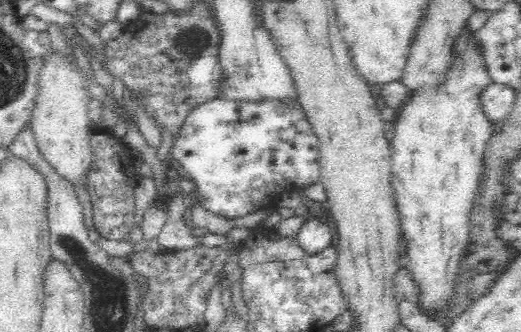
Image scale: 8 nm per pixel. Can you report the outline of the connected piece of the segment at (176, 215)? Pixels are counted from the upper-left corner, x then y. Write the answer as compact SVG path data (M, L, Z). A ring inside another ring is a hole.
M170 195L165 204L167 219L161 232L156 237L160 249L181 250L198 247L202 243L202 237L194 235L194 229L186 221L187 203L191 200L186 195Z

